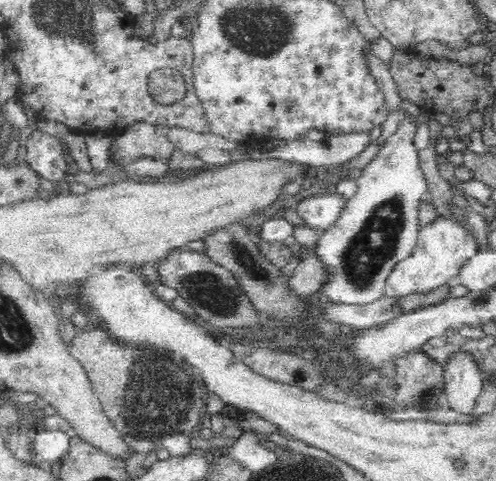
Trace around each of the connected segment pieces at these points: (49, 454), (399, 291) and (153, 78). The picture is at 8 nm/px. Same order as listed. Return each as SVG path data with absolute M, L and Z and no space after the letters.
M38 430L32 451L37 458L53 464L68 454L70 441L71 437L62 430Z
M463 210L463 212L467 217L465 224L464 222L460 222L460 220L456 219L453 215L439 215L432 224L428 224L428 226L424 226L424 228L420 230L418 244L416 244L416 249L412 252L412 256L406 258L403 262L398 262L398 265L387 278L385 284L386 296L390 298L392 298L392 296L405 297L414 294L414 292L430 292L430 290L434 290L434 288L444 286L456 280L458 273L462 270L462 266L480 251L477 238L472 228L468 229L468 212L472 212L472 210Z
M173 68L156 69L149 78L149 93L160 104L174 104L184 98L186 83L182 73Z

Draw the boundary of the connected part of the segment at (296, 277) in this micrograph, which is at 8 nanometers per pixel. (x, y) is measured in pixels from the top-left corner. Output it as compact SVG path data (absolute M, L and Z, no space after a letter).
M308 251L301 256L298 266L289 278L289 286L299 296L319 293L321 288L331 279L328 265L314 252Z

